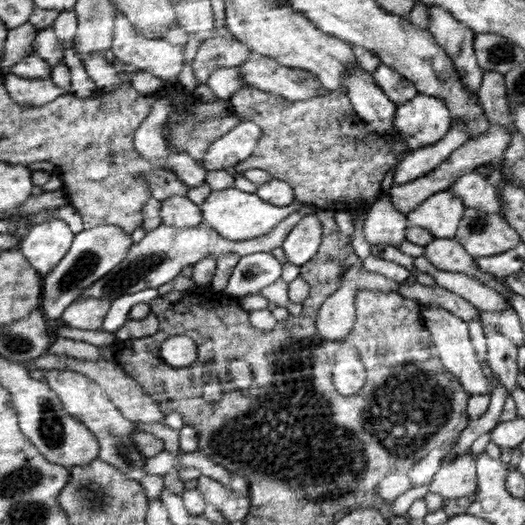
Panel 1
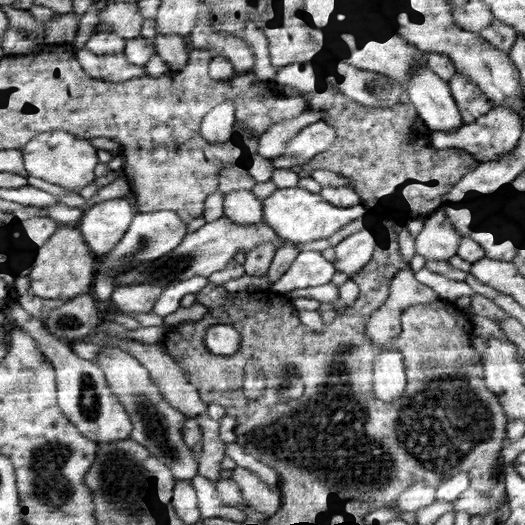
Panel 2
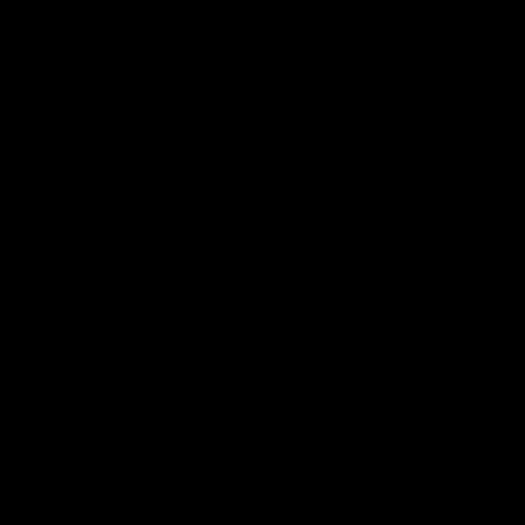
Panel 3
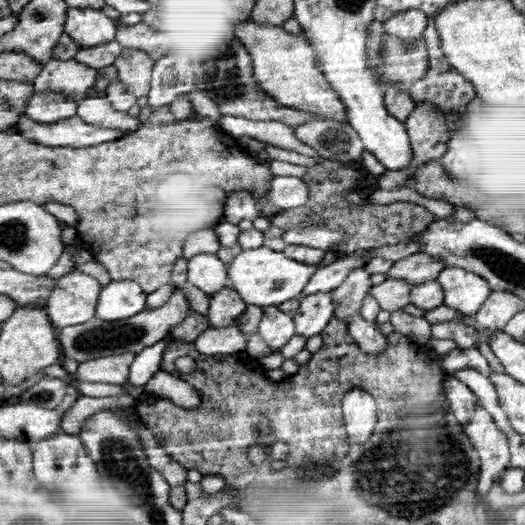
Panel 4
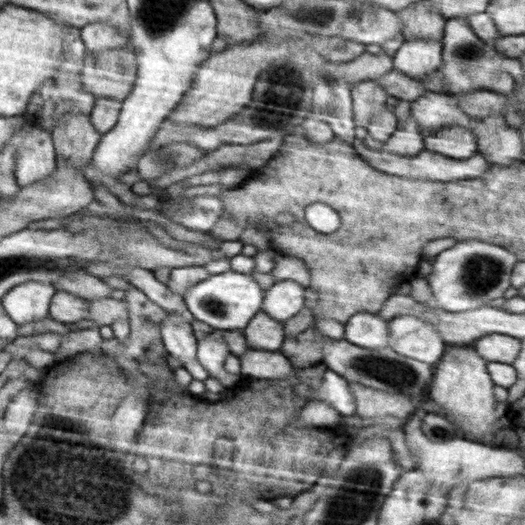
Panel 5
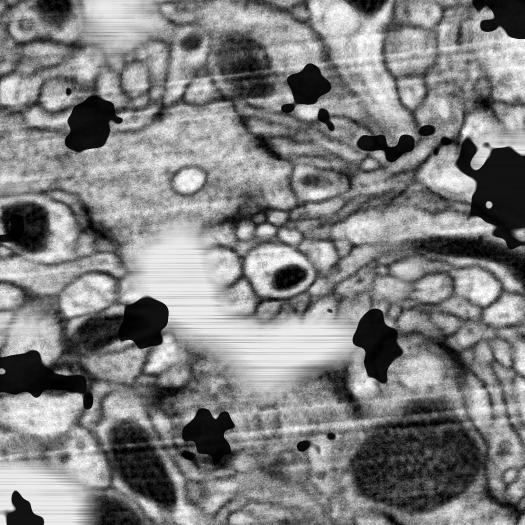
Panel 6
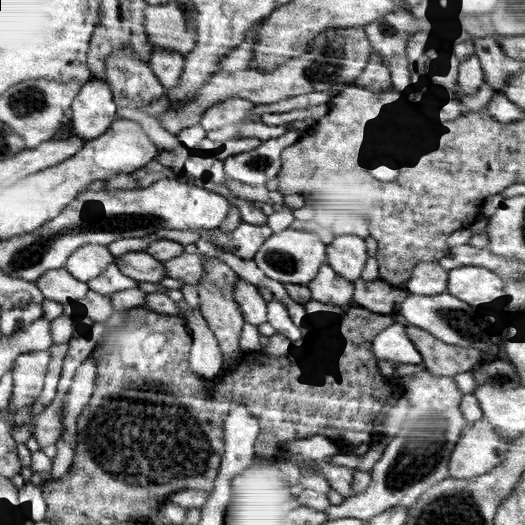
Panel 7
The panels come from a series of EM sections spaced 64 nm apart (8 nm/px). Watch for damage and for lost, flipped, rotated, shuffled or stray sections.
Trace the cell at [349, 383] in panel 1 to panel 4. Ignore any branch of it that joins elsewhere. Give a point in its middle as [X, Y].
[359, 406]

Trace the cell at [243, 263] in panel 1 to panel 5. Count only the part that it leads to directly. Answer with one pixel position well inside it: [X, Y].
[211, 352]

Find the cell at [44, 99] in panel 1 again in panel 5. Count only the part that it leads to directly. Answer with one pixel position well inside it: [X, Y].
[429, 166]

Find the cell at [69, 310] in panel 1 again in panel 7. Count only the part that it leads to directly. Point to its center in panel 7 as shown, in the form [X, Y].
[443, 360]

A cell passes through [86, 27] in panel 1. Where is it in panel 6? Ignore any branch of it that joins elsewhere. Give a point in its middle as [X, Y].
[155, 55]

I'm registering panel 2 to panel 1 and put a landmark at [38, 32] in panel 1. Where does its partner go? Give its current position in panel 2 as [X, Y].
[118, 11]

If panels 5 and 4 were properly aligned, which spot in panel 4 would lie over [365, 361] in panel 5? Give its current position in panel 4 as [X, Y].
[124, 330]

